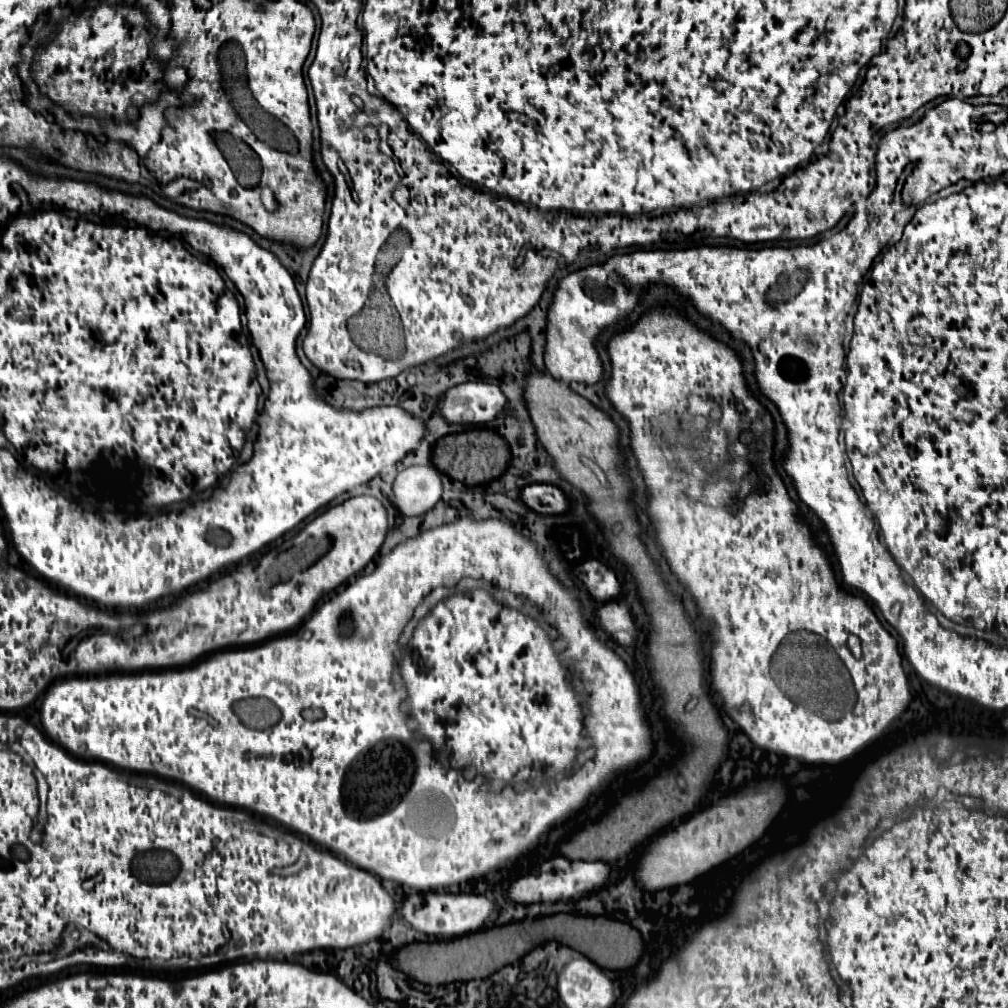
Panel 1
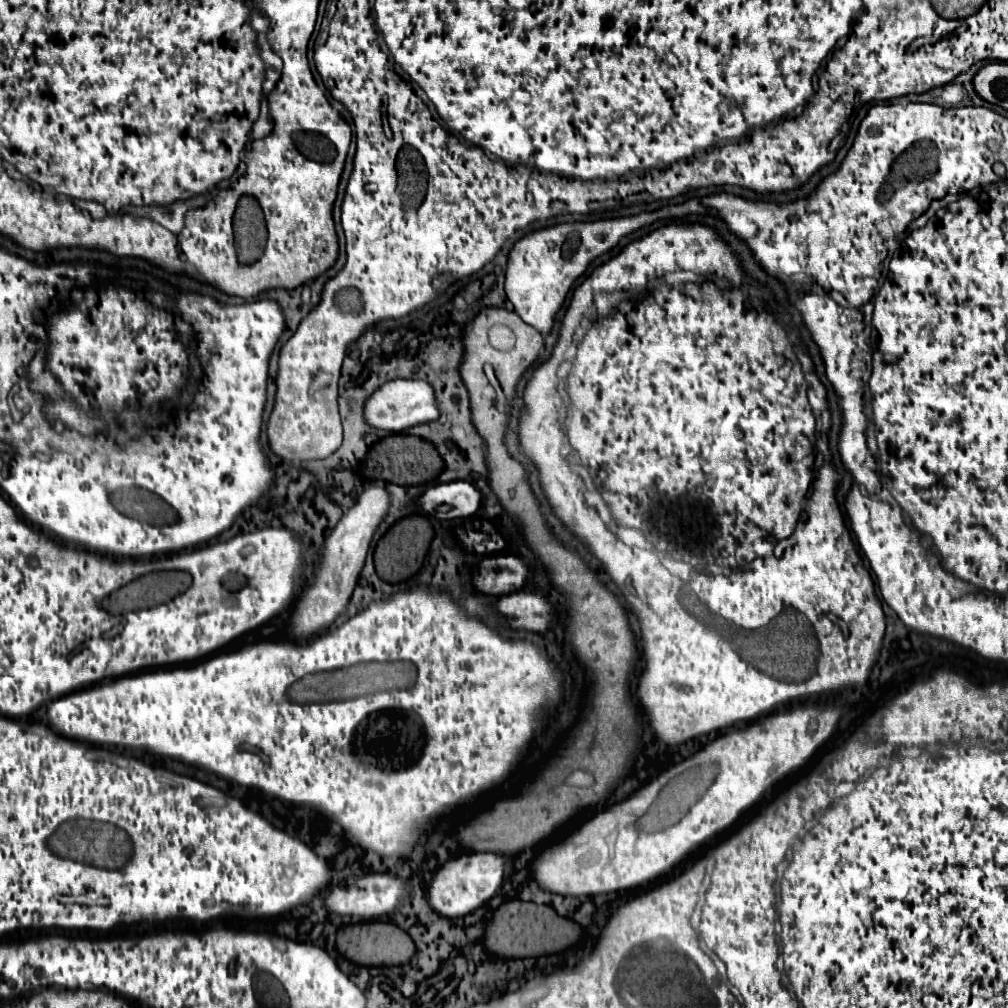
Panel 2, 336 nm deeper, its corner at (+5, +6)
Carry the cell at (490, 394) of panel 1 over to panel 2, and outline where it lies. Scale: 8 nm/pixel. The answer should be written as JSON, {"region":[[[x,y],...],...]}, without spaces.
{"region":[[[396,379],[396,381],[384,383],[368,399],[368,405],[364,409],[364,417],[376,429],[404,431],[404,429],[410,429],[410,427],[420,425],[420,423],[436,421],[436,417],[440,417],[440,409],[436,405],[434,389],[428,381],[422,381],[422,379]]]}

